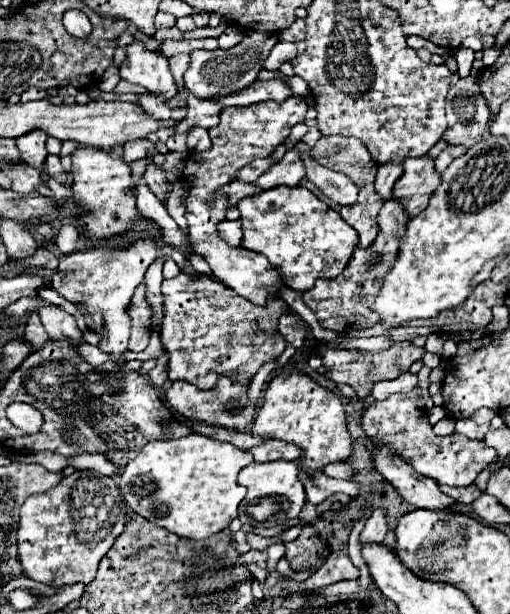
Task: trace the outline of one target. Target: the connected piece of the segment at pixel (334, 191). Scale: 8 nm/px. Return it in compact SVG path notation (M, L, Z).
M302 153L302 161L304 161L304 167L306 167L306 177L326 197L330 197L332 201L336 201L338 205L352 205L356 201L358 189L352 185L352 181L346 175L318 165L312 159L312 155L308 155L308 153Z

